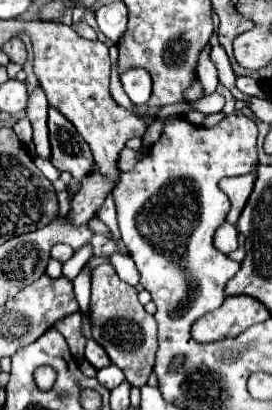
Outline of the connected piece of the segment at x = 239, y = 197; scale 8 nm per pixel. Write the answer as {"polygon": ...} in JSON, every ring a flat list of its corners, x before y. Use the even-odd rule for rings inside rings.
{"polygon":[[256,168,250,174,244,174,240,178,224,178,224,180,220,180,220,188,228,194,228,198,232,202,232,210,230,210,228,218,226,218,226,222,234,224,238,220,250,192,252,192,254,182,256,182]]}

